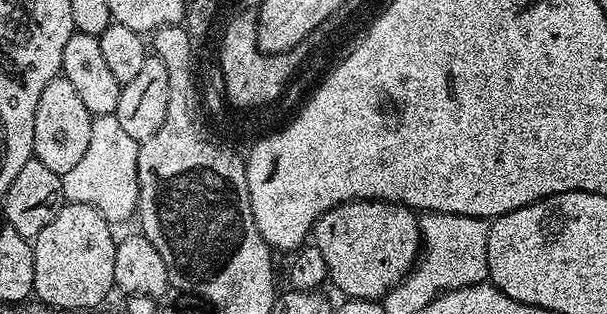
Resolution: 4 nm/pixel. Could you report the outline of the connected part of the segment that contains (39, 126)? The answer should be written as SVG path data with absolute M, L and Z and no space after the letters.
M62 75L54 77L49 87L41 91L41 103L37 103L37 115L33 123L34 156L54 173L62 175L72 170L81 162L89 145L92 118L85 103L81 103L81 95L77 95L73 83L69 83L69 79Z

